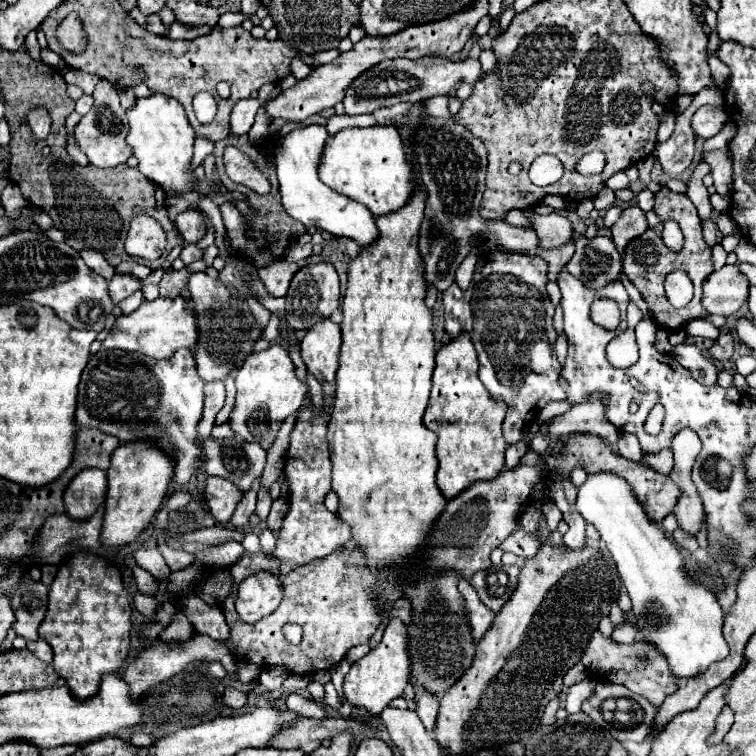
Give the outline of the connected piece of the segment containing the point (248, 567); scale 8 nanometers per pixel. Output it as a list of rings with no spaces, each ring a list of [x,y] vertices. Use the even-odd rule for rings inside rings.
[[[352,547],[334,551],[332,555],[324,559],[316,559],[304,567],[298,567],[292,573],[280,573],[278,563],[268,559],[264,553],[246,555],[242,557],[234,567],[234,581],[244,581],[252,573],[270,573],[278,575],[282,583],[282,601],[274,613],[260,619],[258,623],[244,623],[240,615],[234,609],[236,593],[222,603],[222,611],[226,615],[228,627],[230,627],[230,643],[228,649],[236,651],[236,659],[250,659],[258,667],[284,667],[290,673],[314,673],[322,669],[332,669],[338,665],[346,651],[354,645],[366,643],[374,631],[378,629],[378,623],[382,617],[376,611],[376,597],[378,593],[384,593],[390,603],[402,597],[402,589],[388,581],[378,581],[366,567],[362,567],[362,553]],[[286,623],[298,623],[304,629],[304,639],[300,645],[290,645],[284,635],[282,627]]]

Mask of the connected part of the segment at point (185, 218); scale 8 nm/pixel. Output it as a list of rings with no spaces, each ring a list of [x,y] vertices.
[[[184,211],[176,217],[174,223],[186,243],[198,243],[206,233],[204,221],[198,211]]]

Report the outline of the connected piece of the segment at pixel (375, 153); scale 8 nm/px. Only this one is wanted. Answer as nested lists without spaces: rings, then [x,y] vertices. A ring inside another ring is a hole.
[[[394,127],[344,129],[330,137],[320,163],[320,179],[344,193],[346,197],[364,203],[376,217],[402,209],[416,191],[414,165],[408,163],[408,153]]]

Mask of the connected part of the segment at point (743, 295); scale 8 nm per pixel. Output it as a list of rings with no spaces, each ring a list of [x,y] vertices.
[[[724,265],[704,281],[702,307],[714,315],[730,317],[748,299],[748,279],[738,265]]]

